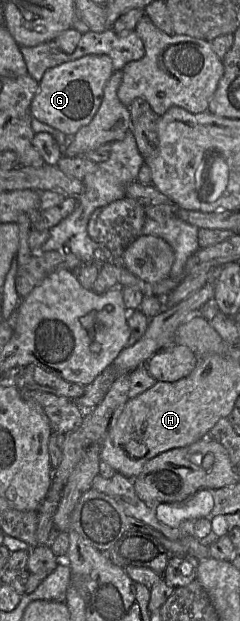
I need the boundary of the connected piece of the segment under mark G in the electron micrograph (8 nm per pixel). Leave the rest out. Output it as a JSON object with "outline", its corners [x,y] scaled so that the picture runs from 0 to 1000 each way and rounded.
{"outline":[[[433,87],[358,89],[200,111],[158,134],[158,147],[129,164],[133,188],[246,209],[279,221],[300,221],[338,205],[371,200],[408,179],[425,164],[433,140],[475,114],[467,95]]]}

